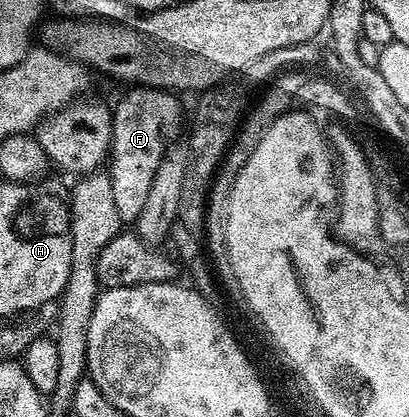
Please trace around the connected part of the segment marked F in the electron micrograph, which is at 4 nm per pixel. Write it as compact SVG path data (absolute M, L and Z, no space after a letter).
M131 86L126 90L128 92L120 98L119 105L114 105L111 113L109 175L113 182L113 202L117 205L117 214L123 221L133 222L145 207L145 198L149 198L149 185L153 182L153 174L157 174L157 166L161 166L161 158L183 124L183 108L179 105L180 97L166 88Z

